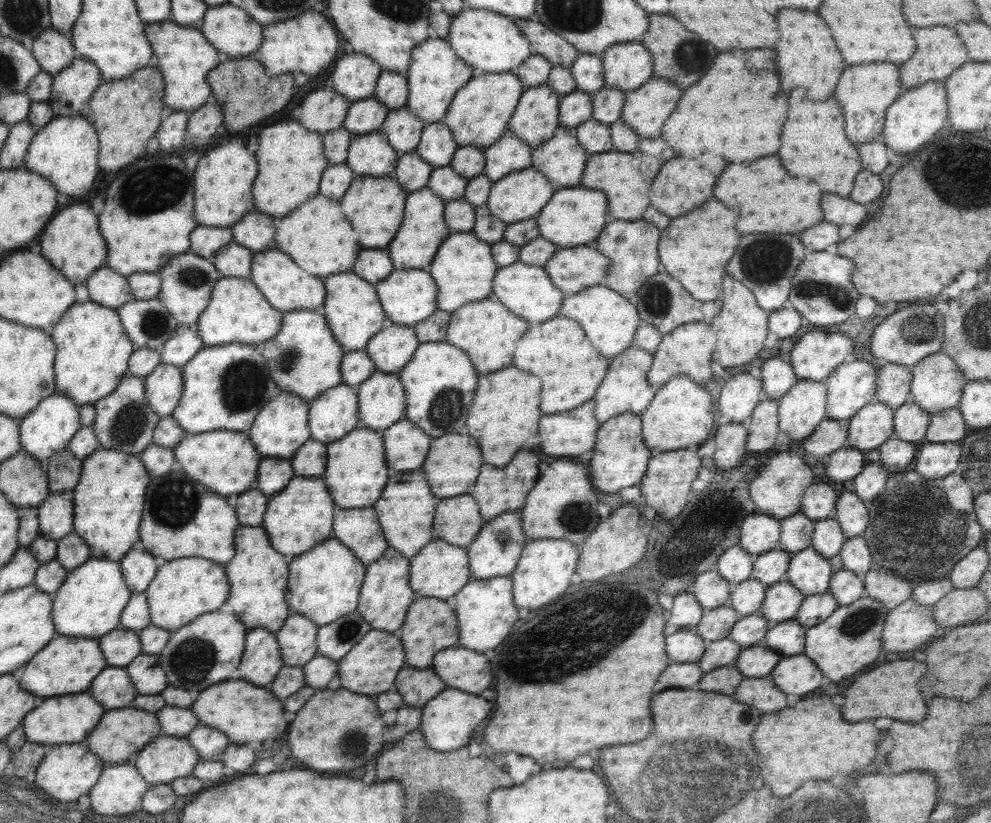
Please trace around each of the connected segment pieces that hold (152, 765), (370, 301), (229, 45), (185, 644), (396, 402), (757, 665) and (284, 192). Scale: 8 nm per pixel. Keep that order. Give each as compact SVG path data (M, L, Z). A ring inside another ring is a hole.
M162 734L138 753L135 766L150 786L168 785L174 779L192 776L199 761L199 754L187 737Z
M353 272L328 276L324 280L326 296L322 313L328 326L345 353L363 351L368 341L388 322L382 310L376 287Z
M232 4L208 8L200 32L230 58L250 57L262 42L263 26Z
M215 610L194 619L190 624L170 633L166 646L158 653L170 685L189 690L196 699L210 684L218 684L230 678L230 672L238 672L240 658L246 648L248 629L234 612Z
M374 372L357 387L360 426L383 432L404 418L406 393L397 375Z
M762 643L744 647L737 656L734 666L740 674L749 679L767 677L782 658L779 653L768 649Z
M295 120L276 123L260 132L258 178L252 185L254 208L259 213L280 218L288 216L300 204L319 193L323 172L329 167L324 154L323 135L309 131Z

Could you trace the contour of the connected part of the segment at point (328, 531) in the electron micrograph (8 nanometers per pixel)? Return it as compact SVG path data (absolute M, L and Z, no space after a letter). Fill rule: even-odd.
M294 476L286 488L268 502L268 510L260 527L266 531L271 545L281 555L295 558L332 538L334 501L320 478Z

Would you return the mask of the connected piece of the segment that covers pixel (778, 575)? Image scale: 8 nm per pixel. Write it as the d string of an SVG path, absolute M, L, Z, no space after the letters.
M780 548L765 552L753 561L751 578L767 586L785 580L792 554Z

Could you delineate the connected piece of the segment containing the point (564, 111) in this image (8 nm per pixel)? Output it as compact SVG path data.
M575 90L561 97L559 104L559 126L571 131L583 122L592 119L593 95Z

